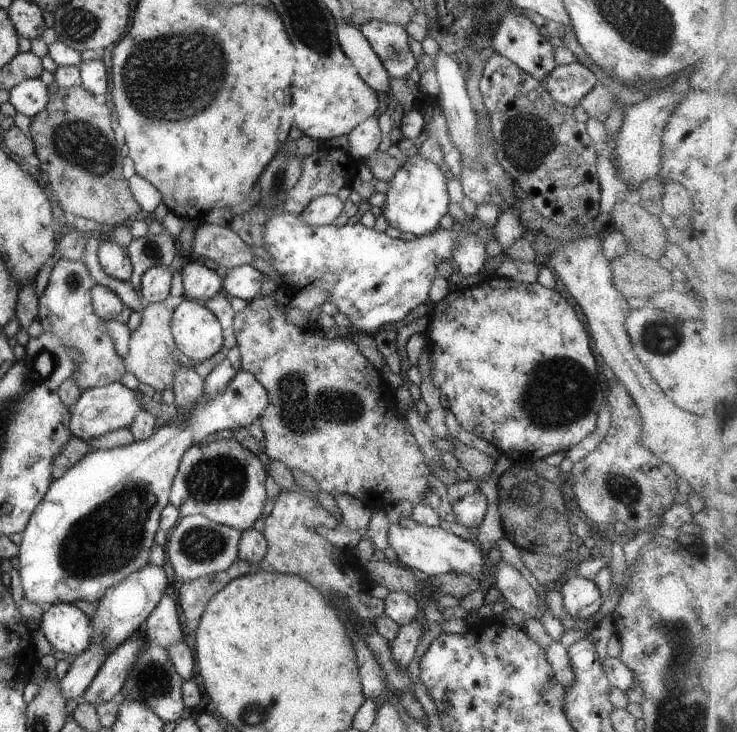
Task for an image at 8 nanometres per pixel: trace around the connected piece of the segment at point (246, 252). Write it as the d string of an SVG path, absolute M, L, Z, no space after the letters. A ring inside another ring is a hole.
M203 221L194 231L190 248L200 260L210 258L224 268L254 264L256 257L252 247L238 236L230 225L213 225Z

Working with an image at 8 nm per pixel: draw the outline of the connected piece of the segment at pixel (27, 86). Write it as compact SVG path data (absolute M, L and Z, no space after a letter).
M40 78L24 79L9 90L9 102L18 112L33 118L46 108L49 89Z

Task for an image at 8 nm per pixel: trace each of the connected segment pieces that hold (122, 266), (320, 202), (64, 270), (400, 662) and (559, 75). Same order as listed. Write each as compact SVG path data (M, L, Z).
M100 237L97 259L104 272L112 278L128 281L133 273L133 266L128 256L127 247Z
M320 195L308 204L300 216L313 227L331 225L342 214L343 204L338 195Z
M61 257L52 268L48 285L39 297L37 306L36 319L43 330L57 336L67 349L77 353L70 379L85 391L120 381L127 371L123 358L116 353L112 338L106 332L106 321L94 312L89 292L96 284L84 261Z
M418 619L399 627L394 640L390 642L393 659L399 667L408 667L423 636L423 628Z
M578 61L573 64L556 64L546 80L540 82L542 88L559 104L571 107L581 105L582 98L598 85L594 72Z

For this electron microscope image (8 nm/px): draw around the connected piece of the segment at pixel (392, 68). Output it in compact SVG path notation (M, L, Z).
M369 20L358 27L392 78L408 76L417 66L405 25Z

